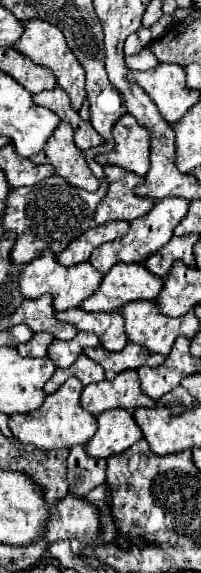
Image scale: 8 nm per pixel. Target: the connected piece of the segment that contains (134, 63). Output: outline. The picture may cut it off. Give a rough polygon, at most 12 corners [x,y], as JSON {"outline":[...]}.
{"outline":[[152,43],[140,53],[126,57],[130,69],[150,69],[158,65]]}

